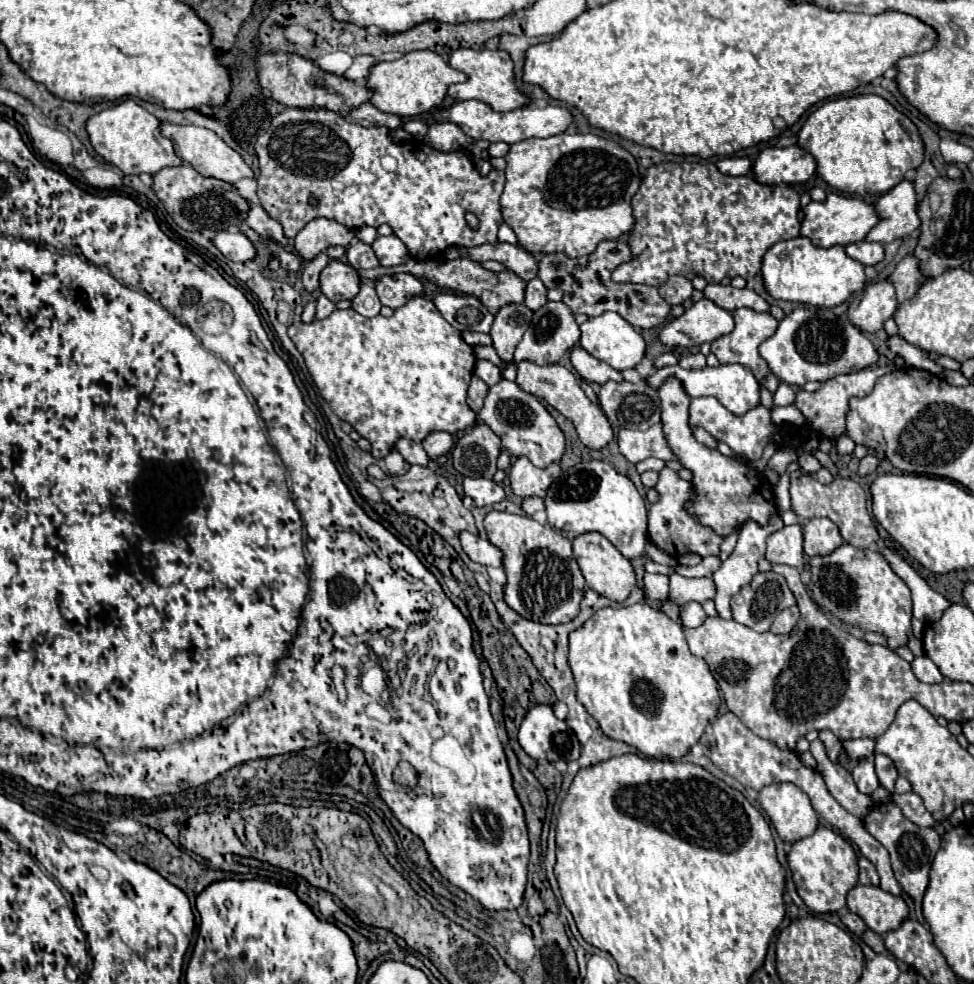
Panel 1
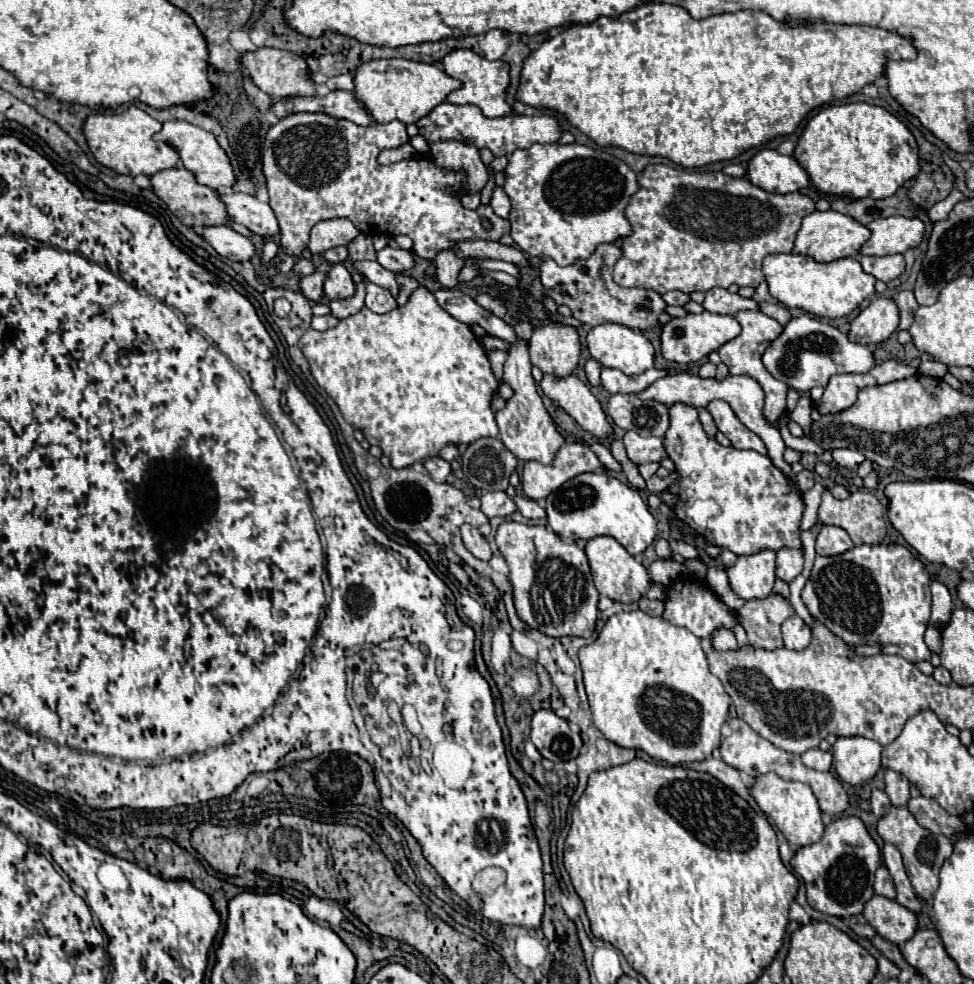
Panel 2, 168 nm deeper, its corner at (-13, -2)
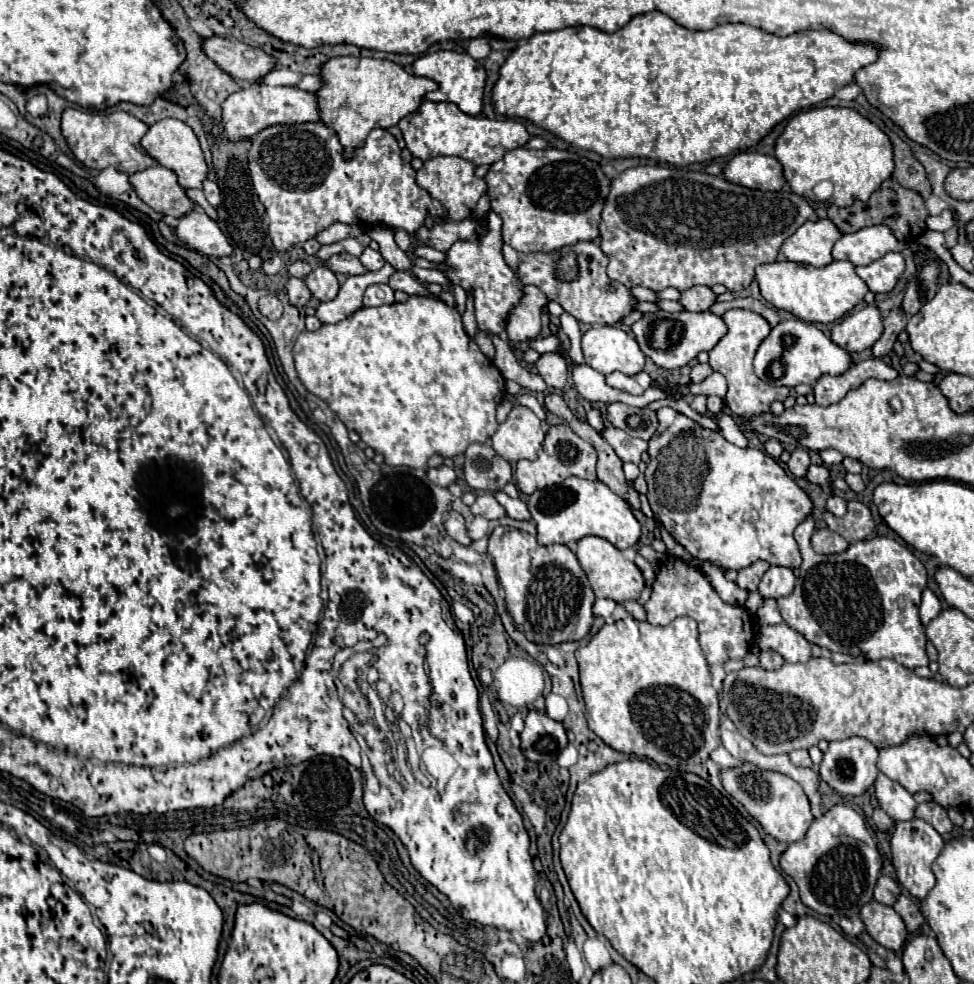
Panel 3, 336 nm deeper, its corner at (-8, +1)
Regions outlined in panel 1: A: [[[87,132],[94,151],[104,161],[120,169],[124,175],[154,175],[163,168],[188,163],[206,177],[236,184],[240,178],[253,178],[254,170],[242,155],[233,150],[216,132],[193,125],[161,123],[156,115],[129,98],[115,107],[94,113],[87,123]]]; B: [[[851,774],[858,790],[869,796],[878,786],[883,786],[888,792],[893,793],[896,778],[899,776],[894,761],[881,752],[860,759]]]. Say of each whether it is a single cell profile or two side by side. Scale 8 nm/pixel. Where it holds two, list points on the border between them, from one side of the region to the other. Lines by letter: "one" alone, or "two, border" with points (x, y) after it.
A: two, border (161, 123), (159, 125), (160, 132), (172, 142), (175, 153), (183, 162)
B: two, border (874, 756), (874, 770), (880, 785)

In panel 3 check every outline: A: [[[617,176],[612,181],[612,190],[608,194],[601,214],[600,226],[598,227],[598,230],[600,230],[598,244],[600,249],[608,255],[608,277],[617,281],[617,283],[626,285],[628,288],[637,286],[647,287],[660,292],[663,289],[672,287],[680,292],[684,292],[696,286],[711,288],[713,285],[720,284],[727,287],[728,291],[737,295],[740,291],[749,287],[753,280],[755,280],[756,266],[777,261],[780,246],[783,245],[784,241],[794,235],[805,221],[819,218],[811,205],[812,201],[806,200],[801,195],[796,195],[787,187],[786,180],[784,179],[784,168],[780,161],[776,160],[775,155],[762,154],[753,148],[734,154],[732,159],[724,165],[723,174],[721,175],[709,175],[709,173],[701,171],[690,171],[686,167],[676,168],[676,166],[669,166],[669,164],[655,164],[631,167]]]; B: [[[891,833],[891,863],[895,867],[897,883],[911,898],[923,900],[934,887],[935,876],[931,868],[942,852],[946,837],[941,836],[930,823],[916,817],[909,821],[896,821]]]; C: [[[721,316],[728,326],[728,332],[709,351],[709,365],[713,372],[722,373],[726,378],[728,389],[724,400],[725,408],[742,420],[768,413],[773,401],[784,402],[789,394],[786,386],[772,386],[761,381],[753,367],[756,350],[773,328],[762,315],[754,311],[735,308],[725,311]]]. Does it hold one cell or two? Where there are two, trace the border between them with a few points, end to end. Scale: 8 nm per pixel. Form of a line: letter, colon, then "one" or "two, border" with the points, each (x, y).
A: two, border (723, 173), (731, 182), (745, 187), (764, 191), (773, 191), (786, 187)
B: one
C: one

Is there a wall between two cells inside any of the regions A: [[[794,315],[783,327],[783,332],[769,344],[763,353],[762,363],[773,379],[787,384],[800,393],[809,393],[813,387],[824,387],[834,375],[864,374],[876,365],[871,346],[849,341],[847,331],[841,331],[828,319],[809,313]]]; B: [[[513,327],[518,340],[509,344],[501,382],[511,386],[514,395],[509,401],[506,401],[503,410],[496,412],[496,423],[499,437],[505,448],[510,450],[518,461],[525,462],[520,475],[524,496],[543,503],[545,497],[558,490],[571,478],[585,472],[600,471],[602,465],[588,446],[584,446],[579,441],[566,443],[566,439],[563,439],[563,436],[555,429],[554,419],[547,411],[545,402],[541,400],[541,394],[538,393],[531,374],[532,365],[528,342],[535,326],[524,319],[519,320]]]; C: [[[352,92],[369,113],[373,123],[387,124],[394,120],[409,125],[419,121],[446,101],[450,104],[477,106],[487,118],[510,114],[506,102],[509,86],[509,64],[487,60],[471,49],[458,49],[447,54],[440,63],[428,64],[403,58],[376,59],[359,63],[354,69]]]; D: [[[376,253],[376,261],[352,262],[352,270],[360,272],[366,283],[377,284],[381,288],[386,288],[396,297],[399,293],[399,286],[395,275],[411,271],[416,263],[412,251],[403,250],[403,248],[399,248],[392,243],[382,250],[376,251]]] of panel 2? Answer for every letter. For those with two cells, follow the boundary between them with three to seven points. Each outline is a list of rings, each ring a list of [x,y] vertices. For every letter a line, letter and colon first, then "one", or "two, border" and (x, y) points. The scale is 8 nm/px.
A: one
B: two, border (565, 443), (556, 451), (549, 463), (543, 464), (533, 460), (525, 462)
C: two, border (439, 64), (460, 83), (456, 89), (446, 96), (446, 100)
D: two, border (376, 262), (386, 269), (395, 274)

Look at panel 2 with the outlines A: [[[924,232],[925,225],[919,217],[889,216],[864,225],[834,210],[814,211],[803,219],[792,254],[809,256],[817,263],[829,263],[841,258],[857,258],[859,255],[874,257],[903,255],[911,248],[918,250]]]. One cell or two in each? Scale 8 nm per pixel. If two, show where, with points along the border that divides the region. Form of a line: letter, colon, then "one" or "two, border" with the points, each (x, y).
A: two, border (866, 225), (865, 227), (869, 234), (858, 249), (860, 254)

